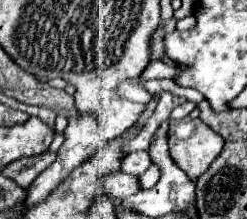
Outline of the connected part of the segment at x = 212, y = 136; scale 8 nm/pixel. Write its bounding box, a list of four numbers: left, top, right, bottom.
[167,116,223,180]

